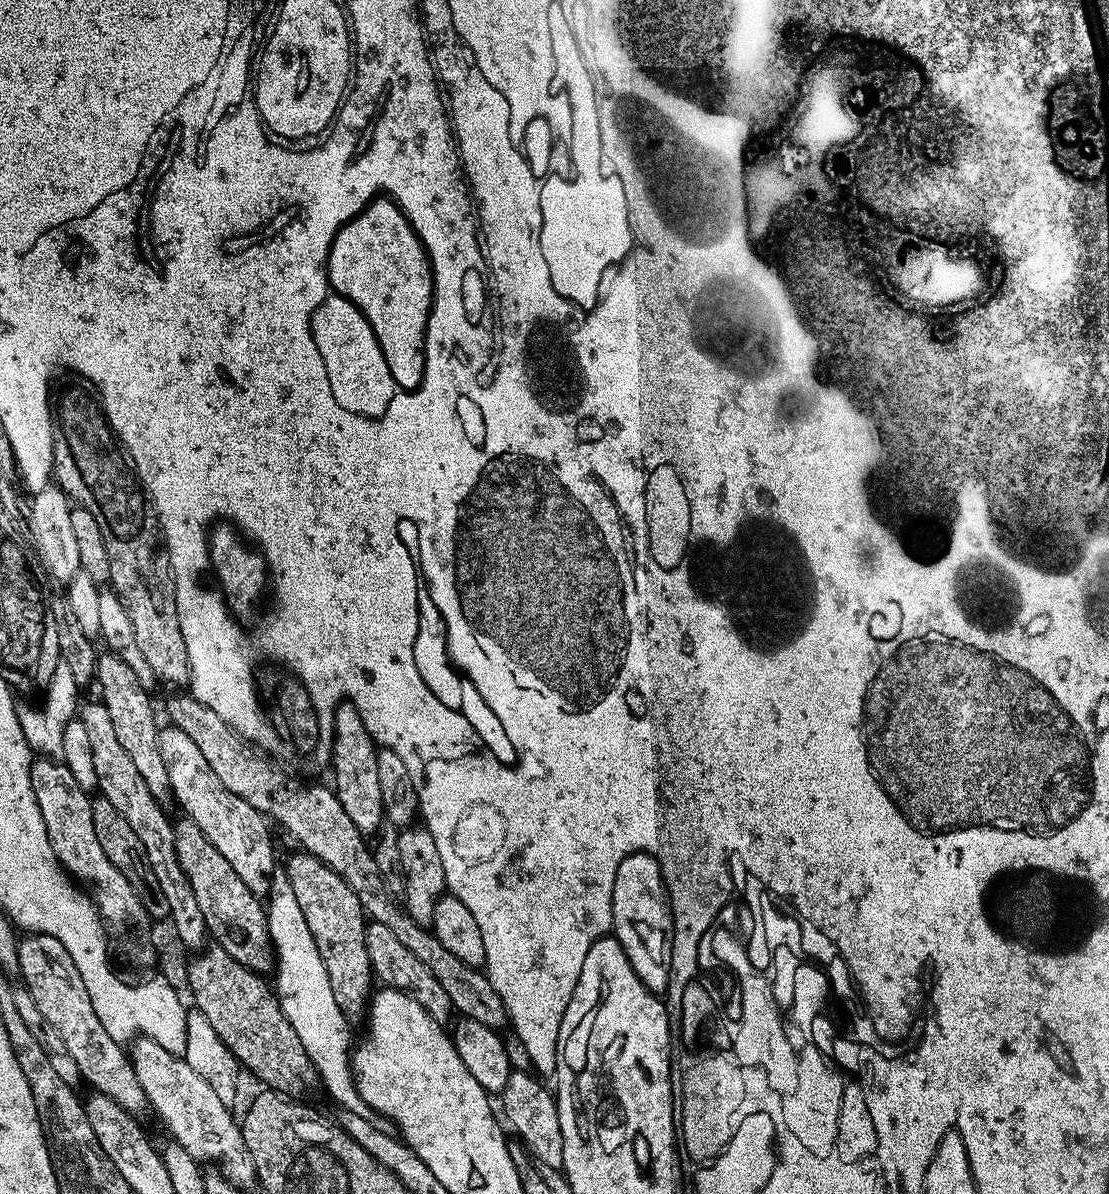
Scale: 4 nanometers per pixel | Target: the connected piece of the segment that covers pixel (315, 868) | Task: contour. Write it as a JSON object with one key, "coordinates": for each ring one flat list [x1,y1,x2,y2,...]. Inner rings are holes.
{"coordinates":[[296,850,288,860,286,871,292,886,292,899,298,902,302,918,306,918,306,926,322,958,323,973,330,978,334,1002,338,1002,349,1021,356,1022,359,1016,361,1019,367,1013,374,992,370,954,366,948,368,924,362,902,358,902,358,894,354,894,354,890,350,890,350,886,326,866,326,862,309,852]]}

